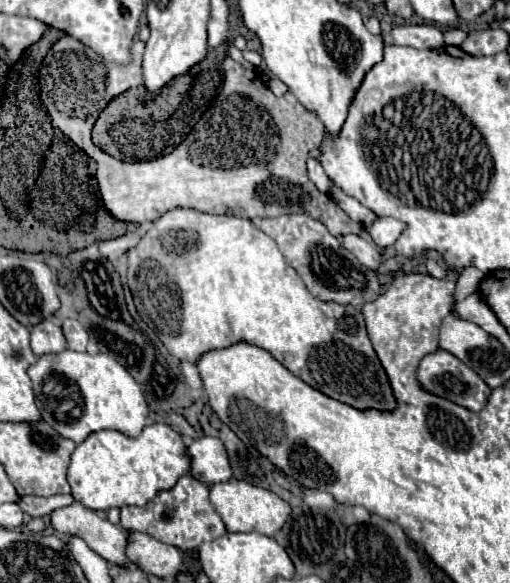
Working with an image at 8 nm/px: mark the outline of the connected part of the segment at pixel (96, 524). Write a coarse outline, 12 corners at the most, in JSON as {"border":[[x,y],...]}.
{"border":[[80,502],[52,512],[58,532],[80,536],[114,566],[130,566],[128,536]]}

